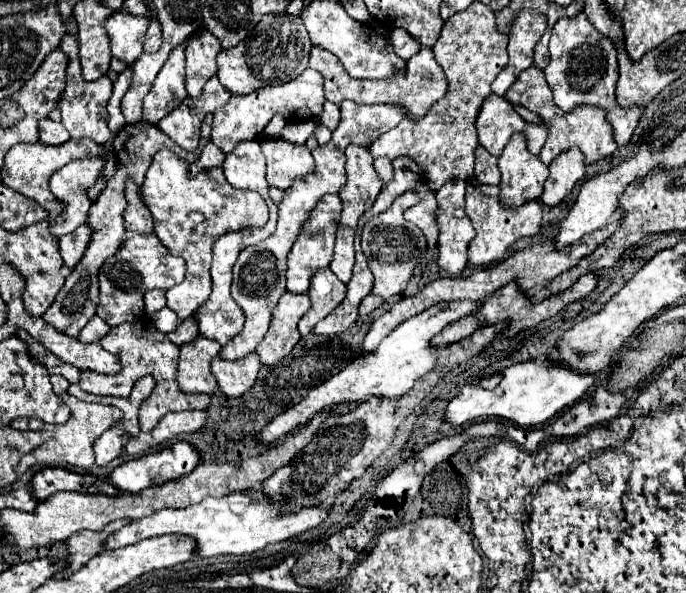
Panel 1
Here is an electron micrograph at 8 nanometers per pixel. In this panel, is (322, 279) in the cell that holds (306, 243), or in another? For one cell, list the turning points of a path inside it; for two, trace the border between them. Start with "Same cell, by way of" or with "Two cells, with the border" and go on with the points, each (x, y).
Two cells, with the border (307, 293), (313, 274), (315, 274), (315, 272), (317, 270), (320, 270), (321, 268), (329, 267)

